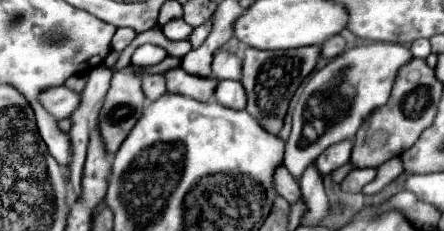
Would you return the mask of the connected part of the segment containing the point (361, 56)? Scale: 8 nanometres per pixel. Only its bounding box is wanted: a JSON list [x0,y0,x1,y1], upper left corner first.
[284,43,412,179]

